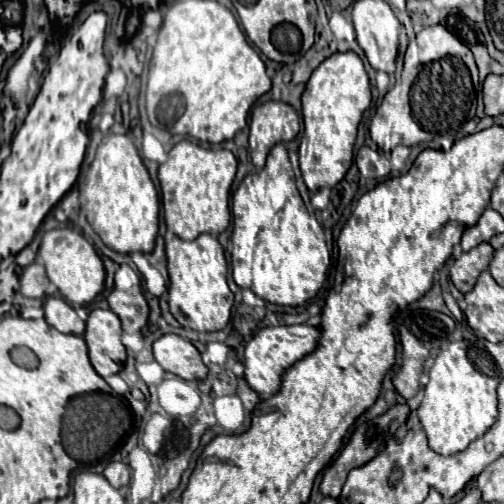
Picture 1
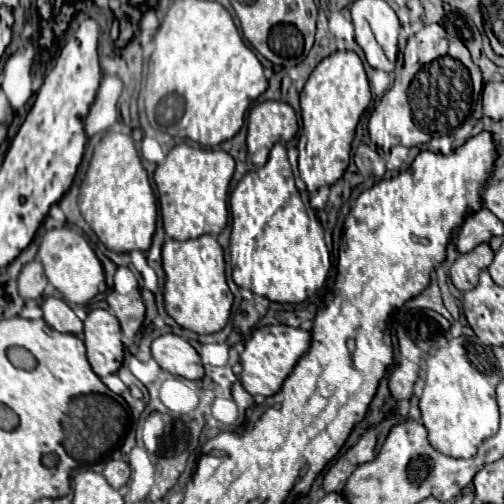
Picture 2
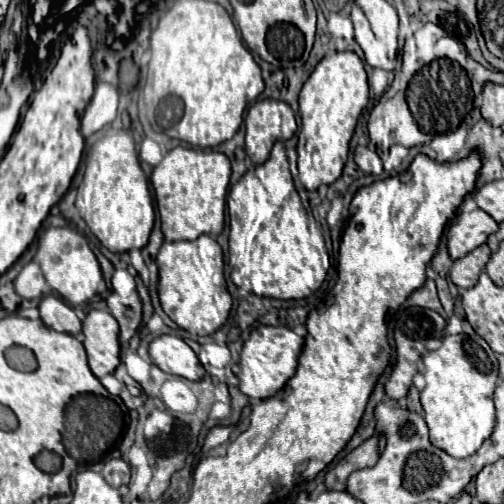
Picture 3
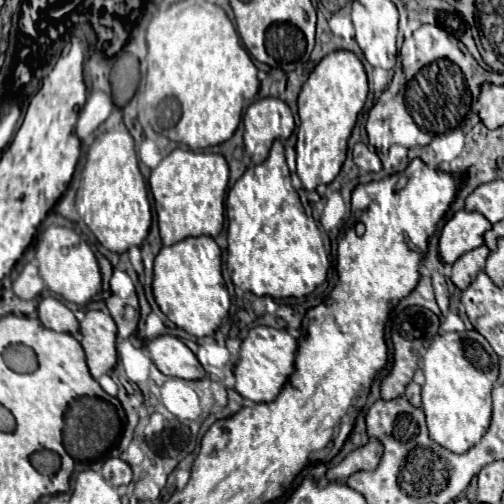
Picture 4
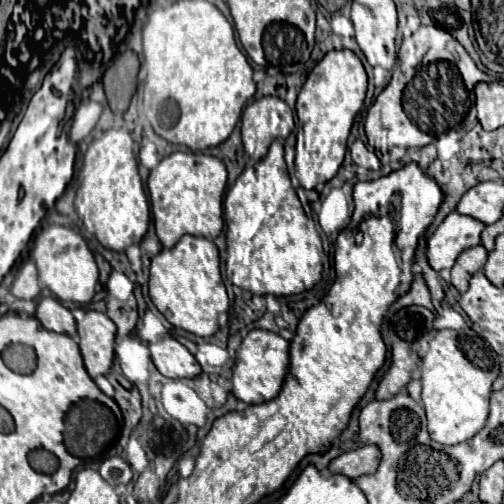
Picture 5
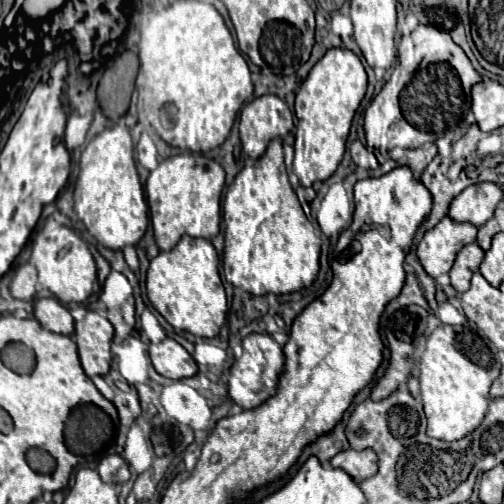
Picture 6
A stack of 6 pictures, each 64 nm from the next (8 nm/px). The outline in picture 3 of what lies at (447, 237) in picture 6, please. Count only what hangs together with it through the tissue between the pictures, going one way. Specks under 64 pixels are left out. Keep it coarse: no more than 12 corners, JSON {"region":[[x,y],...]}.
{"region":[[480,208],[448,228],[454,260],[484,244],[498,222]]}

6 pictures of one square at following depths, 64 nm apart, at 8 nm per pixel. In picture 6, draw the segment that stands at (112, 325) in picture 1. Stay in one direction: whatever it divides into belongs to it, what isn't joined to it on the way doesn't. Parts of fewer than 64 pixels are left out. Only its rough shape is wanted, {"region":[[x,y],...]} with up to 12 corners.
{"region":[[90,310],[74,340],[84,372],[110,370],[114,326]]}

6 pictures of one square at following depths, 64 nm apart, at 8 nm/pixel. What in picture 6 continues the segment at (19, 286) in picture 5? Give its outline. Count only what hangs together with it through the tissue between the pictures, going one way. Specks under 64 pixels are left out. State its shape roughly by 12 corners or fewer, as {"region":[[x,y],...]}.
{"region":[[26,262],[12,278],[10,292],[18,300],[34,300],[36,268]]}

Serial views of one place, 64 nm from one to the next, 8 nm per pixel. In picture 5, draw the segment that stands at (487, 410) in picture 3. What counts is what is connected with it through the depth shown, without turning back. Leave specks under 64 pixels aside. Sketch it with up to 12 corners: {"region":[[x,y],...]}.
{"region":[[472,328],[438,330],[422,406],[440,444],[484,428],[498,354]]}

